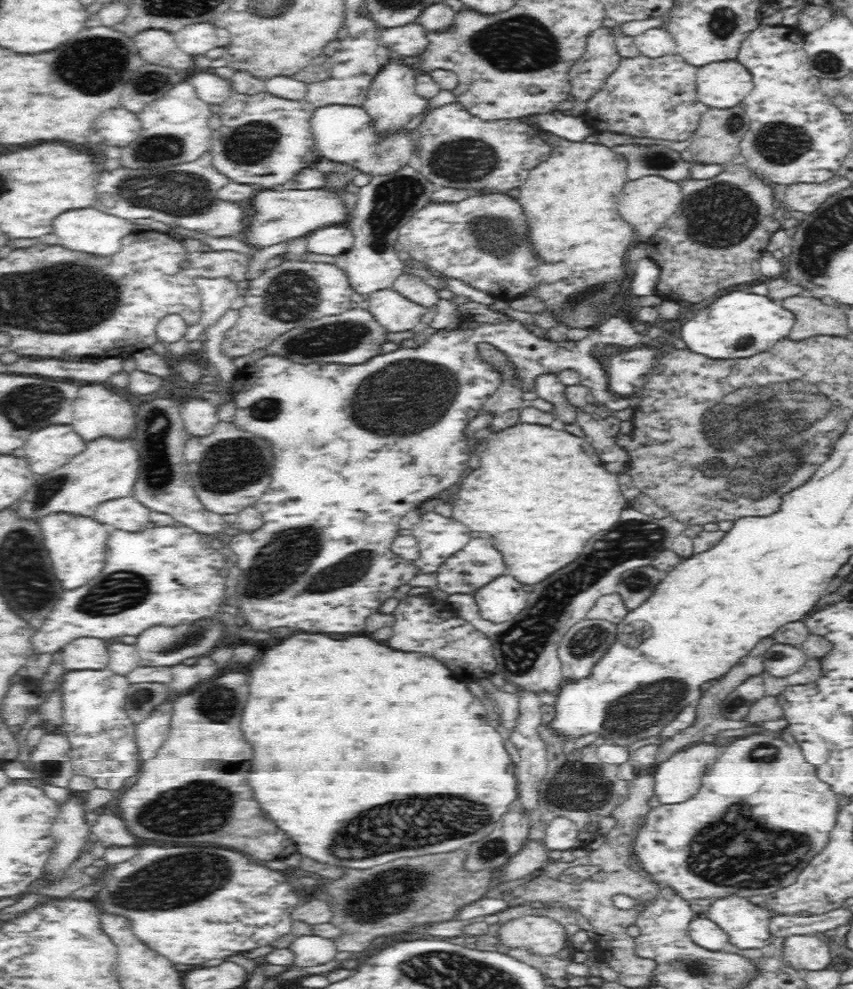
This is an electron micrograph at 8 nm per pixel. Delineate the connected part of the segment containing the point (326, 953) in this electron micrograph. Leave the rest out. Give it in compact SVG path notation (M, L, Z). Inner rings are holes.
M315 935L302 936L289 947L295 956L293 966L302 968L328 964L339 951L336 941Z

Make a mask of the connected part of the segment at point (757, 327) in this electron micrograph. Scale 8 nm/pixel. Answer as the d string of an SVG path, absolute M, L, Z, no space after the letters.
M738 290L721 296L704 310L698 310L692 320L682 324L680 336L688 350L708 358L748 358L770 350L774 342L788 336L792 330L792 312L766 295Z

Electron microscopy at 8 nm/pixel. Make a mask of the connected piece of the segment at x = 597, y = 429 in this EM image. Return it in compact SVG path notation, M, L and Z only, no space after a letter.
M577 409L576 423L582 428L588 440L592 440L597 456L610 472L626 472L628 454L614 443L614 436L620 432L620 420L608 417L605 420L593 420L590 414L582 409Z

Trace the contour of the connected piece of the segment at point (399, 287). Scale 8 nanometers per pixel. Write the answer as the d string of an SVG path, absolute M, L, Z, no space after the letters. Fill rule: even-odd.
M400 275L394 281L393 289L405 299L419 304L421 307L432 308L440 299L438 290L428 286L424 279L418 276Z

